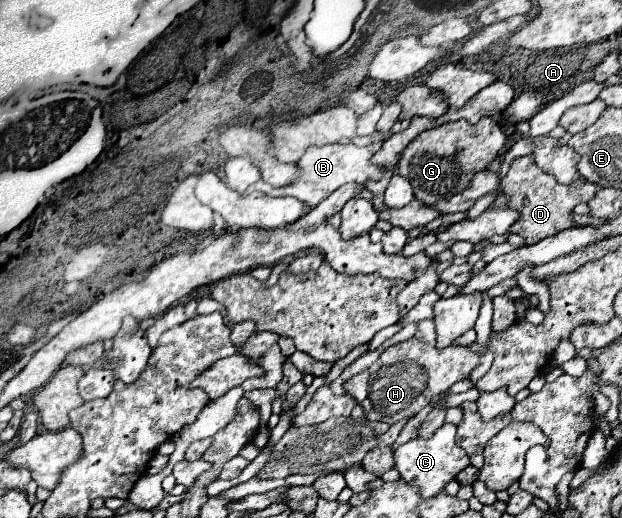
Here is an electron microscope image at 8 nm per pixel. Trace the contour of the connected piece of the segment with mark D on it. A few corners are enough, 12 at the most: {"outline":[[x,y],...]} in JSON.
{"outline":[[522,158],[504,178],[520,220],[508,232],[536,244],[576,226],[574,206],[596,184],[564,186]]}

